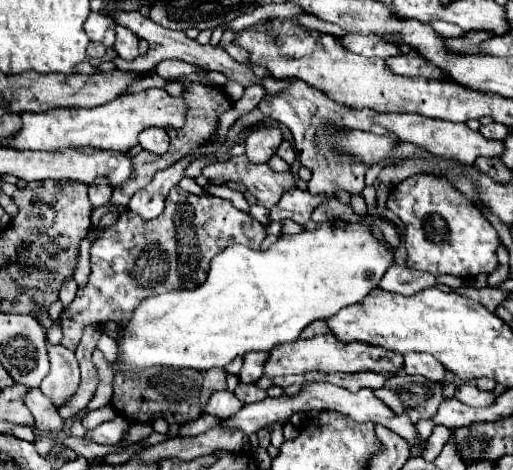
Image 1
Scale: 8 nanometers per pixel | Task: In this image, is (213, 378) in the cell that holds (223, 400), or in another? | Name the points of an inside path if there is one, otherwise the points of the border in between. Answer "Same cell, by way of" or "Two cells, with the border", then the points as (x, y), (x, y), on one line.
Two cells, with the border (205, 413), (205, 406), (207, 405), (207, 402), (210, 400), (211, 394), (215, 393), (216, 391), (228, 390)

